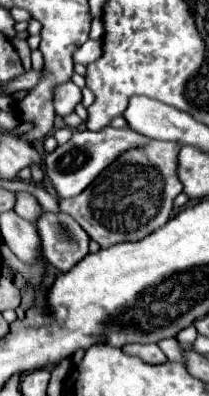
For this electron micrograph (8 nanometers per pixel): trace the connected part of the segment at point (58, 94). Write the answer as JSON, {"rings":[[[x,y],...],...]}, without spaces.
{"rings":[[[63,83],[55,89],[55,113],[65,117],[69,113],[75,111],[75,107],[81,103],[83,95],[81,95],[81,89],[75,85],[75,83]]]}

